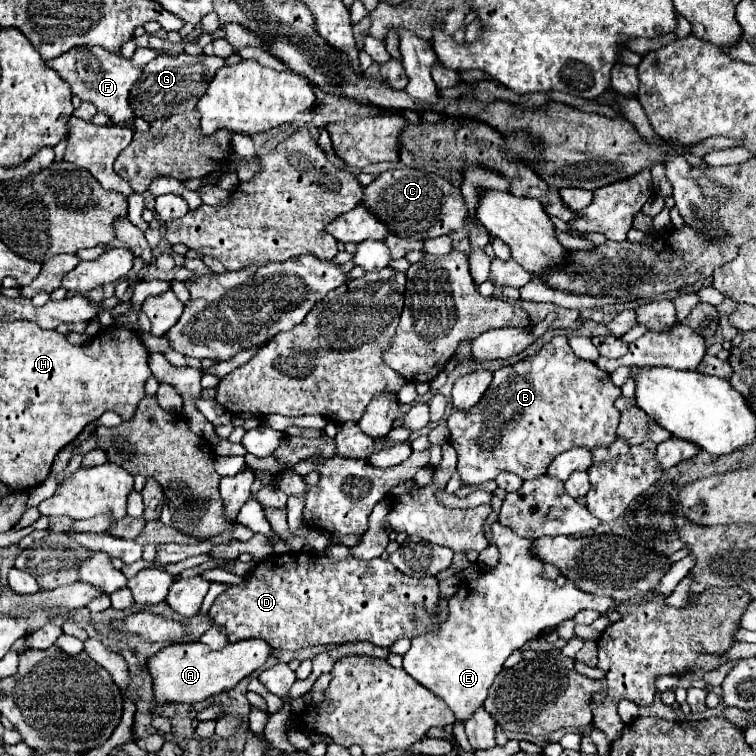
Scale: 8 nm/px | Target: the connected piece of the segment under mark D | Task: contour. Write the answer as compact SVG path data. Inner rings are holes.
M308 552L272 554L248 574L244 584L220 594L210 606L210 616L214 624L226 628L228 642L260 638L268 642L272 655L356 640L388 648L398 636L412 638L438 626L430 616L440 598L436 584L432 576L406 576L382 558L332 562Z

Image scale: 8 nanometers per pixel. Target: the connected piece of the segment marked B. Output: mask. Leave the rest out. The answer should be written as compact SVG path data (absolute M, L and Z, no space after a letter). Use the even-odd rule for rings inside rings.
M554 336L540 352L494 372L494 380L488 386L480 402L468 410L452 410L448 418L450 444L458 452L458 472L464 484L480 484L494 480L498 472L510 470L522 480L540 476L550 462L564 450L584 446L592 450L598 444L610 444L616 438L620 412L614 408L614 400L620 396L620 388L612 384L610 374L600 370L594 362L578 358L566 336Z

